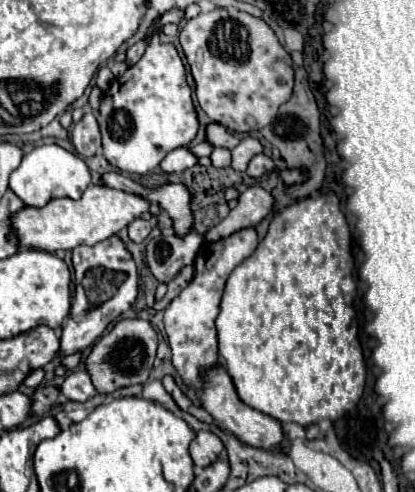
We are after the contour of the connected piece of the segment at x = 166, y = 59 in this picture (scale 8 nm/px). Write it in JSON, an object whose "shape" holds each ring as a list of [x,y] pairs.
{"shape":[[[151,40],[143,58],[123,76],[117,76],[103,94],[97,120],[103,136],[103,156],[129,174],[147,174],[159,166],[167,152],[187,146],[195,138],[199,122],[185,80],[185,66],[175,46]]]}

